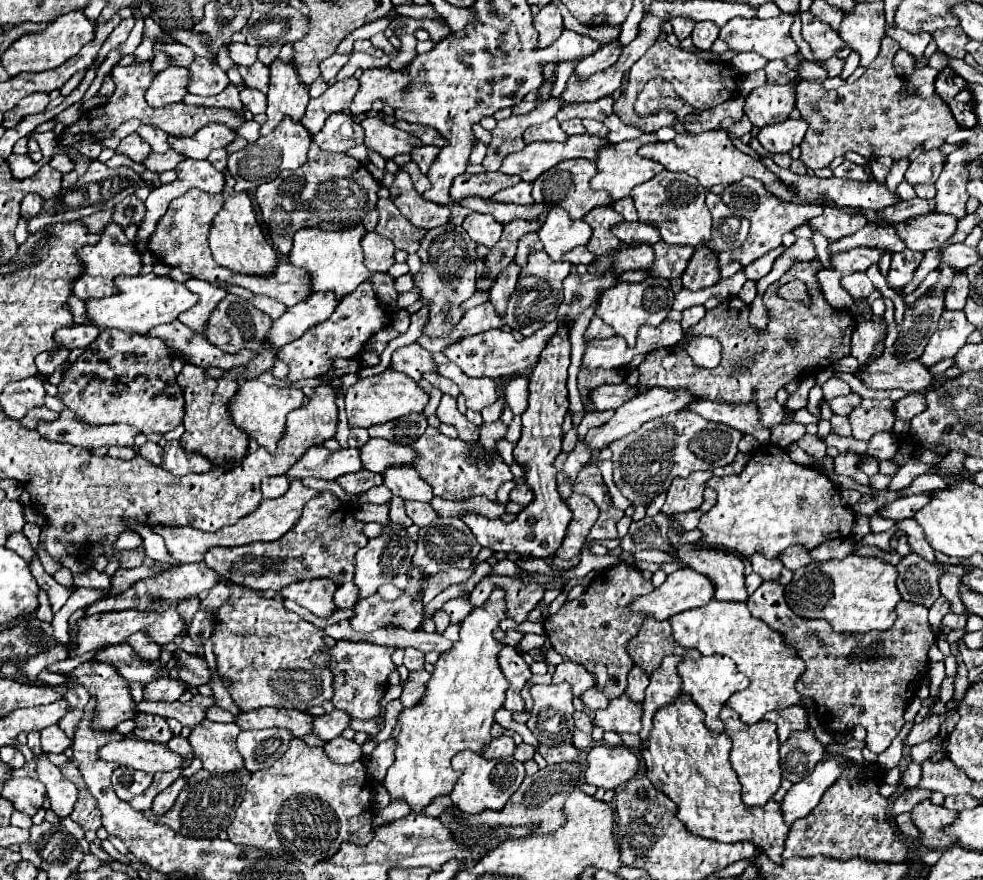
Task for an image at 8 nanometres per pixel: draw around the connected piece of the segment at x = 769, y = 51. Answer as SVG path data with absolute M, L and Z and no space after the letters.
M781 13L773 19L731 19L721 29L721 39L735 51L755 51L765 59L785 59L795 55L799 47L791 37L793 15Z

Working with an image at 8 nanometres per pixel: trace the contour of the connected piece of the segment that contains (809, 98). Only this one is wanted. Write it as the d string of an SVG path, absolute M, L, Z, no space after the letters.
M885 37L877 59L867 67L865 75L851 83L843 85L839 91L827 91L821 83L811 83L801 79L797 85L797 109L801 117L811 123L803 139L801 161L809 169L829 167L835 157L855 151L867 159L871 157L891 157L901 159L909 157L911 151L925 143L933 135L949 137L959 129L951 109L941 97L933 99L911 99L901 97L903 79L893 69L893 57L899 51L897 43L891 37Z

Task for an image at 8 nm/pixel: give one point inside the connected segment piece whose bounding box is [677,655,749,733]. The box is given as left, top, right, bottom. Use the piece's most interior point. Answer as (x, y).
(710, 681)

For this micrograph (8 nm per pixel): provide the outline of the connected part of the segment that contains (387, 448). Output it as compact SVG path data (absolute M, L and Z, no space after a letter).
M369 439L361 447L361 463L367 471L383 475L389 467L415 465L417 451L411 445L397 445L385 439Z

